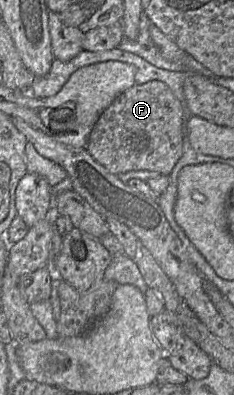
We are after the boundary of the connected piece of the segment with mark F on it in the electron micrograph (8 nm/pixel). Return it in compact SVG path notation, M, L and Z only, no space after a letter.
M161 81L137 85L119 95L101 114L86 145L90 155L110 173L156 171L168 176L183 155L185 112L180 101Z

